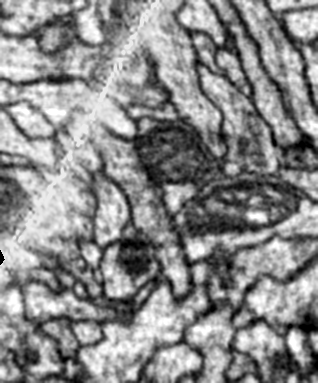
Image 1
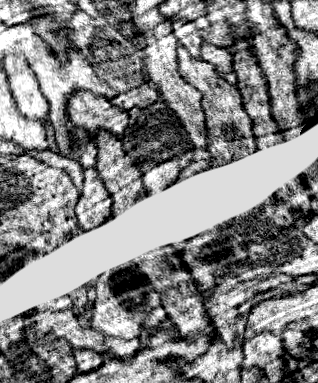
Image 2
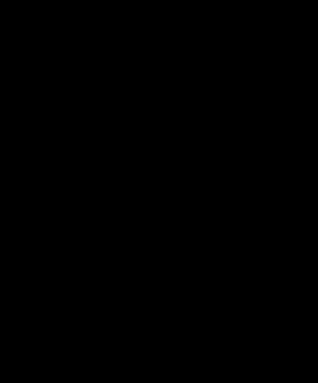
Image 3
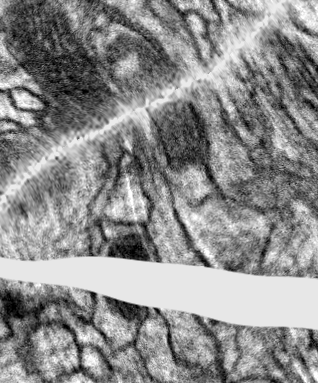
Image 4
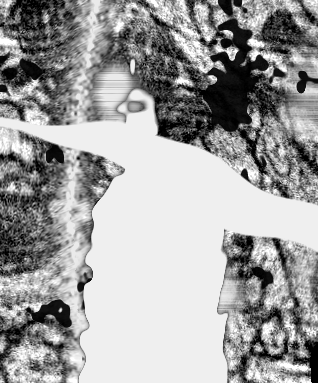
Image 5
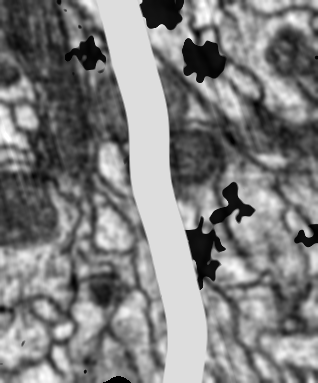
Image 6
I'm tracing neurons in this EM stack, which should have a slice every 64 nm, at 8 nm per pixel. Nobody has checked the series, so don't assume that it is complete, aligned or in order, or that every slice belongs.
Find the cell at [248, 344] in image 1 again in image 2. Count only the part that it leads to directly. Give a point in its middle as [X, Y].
[263, 350]

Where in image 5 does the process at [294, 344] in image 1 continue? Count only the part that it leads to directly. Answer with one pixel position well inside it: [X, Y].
[274, 341]

